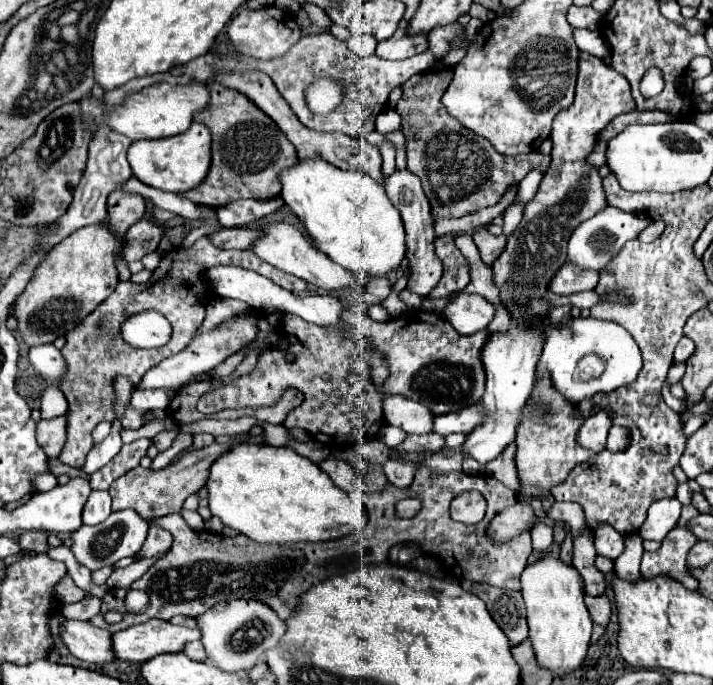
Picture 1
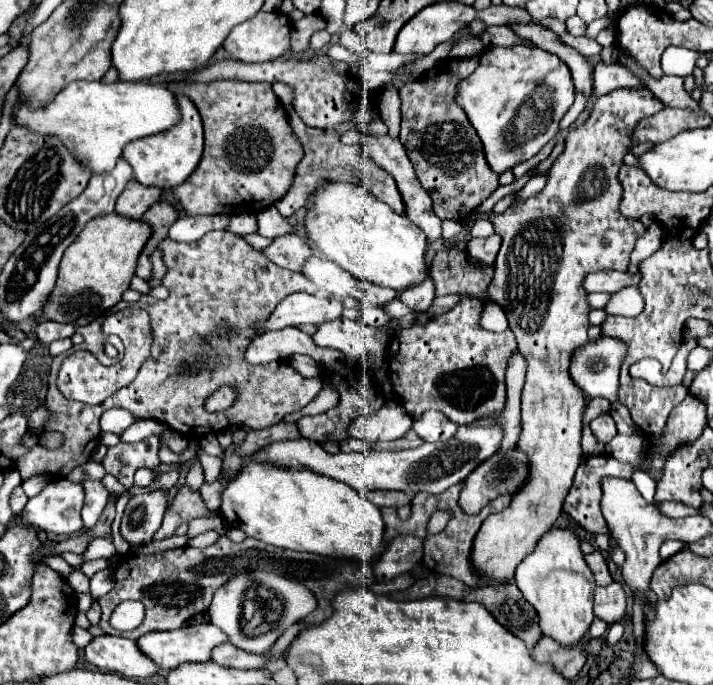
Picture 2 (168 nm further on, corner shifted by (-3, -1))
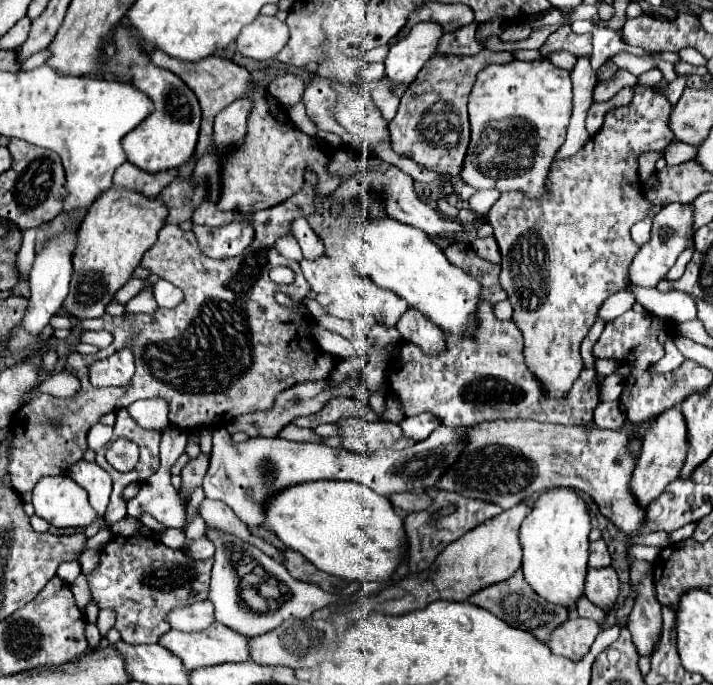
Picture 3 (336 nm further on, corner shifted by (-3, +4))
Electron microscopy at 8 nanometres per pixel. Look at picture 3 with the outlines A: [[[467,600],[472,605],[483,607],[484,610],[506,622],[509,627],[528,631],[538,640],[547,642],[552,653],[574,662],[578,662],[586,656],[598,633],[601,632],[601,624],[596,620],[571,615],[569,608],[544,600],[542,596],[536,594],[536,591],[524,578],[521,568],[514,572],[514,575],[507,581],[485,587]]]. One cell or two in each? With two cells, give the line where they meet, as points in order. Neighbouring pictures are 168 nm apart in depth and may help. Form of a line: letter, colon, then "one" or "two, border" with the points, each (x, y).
A: two, border (570, 614), (549, 635), (548, 641)

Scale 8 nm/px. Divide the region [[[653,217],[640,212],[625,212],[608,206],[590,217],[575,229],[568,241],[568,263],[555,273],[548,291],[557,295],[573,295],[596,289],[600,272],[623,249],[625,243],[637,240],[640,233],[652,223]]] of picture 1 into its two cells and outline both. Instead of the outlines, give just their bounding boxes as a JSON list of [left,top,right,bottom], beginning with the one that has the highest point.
[[568,206,653,271],[548,262,600,295]]

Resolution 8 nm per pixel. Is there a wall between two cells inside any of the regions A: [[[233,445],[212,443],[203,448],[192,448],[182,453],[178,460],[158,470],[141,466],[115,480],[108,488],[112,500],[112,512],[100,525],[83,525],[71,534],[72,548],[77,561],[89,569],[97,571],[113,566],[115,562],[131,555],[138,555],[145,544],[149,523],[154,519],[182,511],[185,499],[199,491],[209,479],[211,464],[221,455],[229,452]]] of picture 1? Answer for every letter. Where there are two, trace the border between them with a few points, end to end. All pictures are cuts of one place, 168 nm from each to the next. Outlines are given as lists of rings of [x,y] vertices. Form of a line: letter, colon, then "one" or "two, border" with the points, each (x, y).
A: two, border (112, 512), (130, 507), (147, 521)

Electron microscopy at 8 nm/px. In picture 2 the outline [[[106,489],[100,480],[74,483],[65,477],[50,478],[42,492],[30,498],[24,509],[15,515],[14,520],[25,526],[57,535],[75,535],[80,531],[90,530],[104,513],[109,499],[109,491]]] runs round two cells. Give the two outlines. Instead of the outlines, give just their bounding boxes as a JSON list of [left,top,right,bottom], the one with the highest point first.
[[15,477,85,535],[81,480,109,531]]

